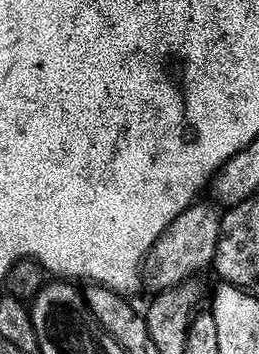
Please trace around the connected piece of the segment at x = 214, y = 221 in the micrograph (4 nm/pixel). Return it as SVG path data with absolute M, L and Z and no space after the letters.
M202 202L182 212L169 229L158 240L148 259L148 280L155 284L155 289L165 290L185 285L197 272L209 269L214 262L214 255L220 242L222 222L219 213L205 208Z

